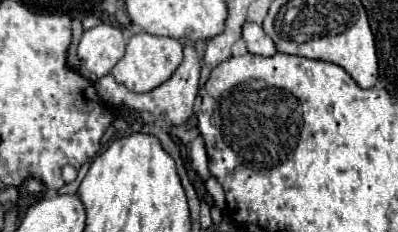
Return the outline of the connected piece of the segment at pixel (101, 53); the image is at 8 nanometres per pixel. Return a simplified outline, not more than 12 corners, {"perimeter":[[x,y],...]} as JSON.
{"perimeter":[[112,24],[84,30],[80,74],[96,82],[124,56],[124,32]]}

